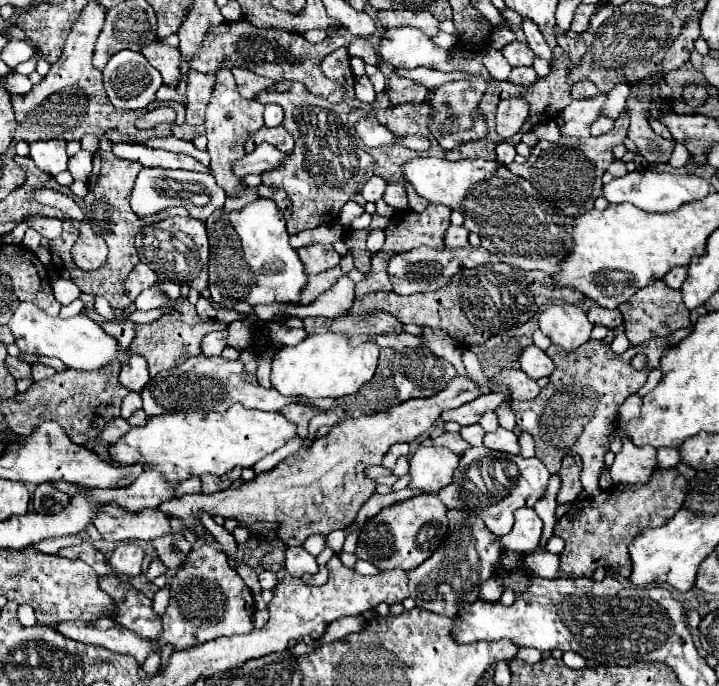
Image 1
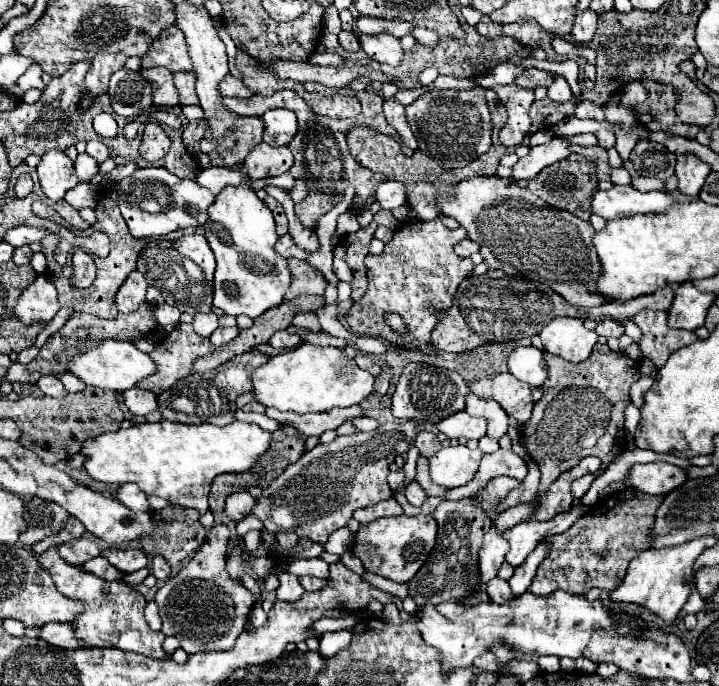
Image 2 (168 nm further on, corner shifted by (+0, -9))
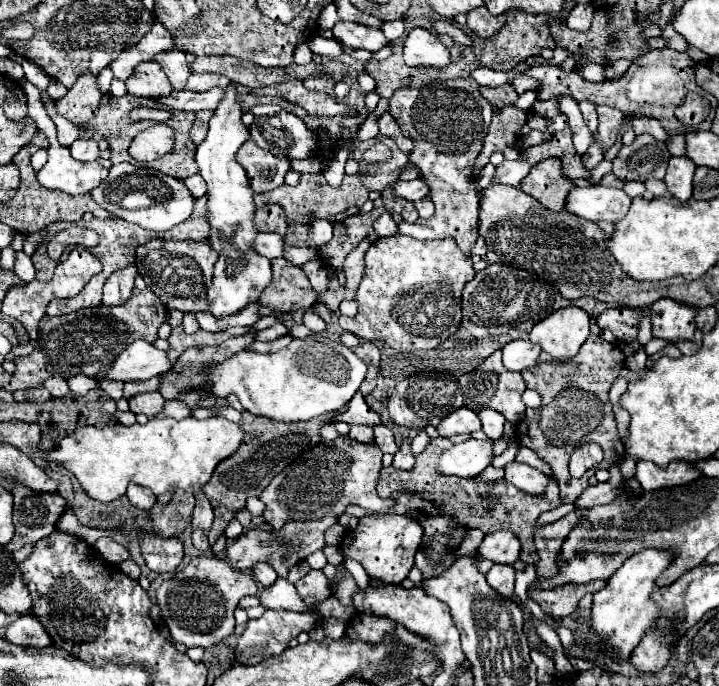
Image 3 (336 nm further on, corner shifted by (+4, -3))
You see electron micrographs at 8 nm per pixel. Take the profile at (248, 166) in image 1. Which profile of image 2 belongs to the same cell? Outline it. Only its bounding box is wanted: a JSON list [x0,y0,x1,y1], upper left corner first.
[197,168,247,194]

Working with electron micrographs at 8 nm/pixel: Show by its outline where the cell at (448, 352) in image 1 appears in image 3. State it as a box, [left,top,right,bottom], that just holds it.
[477,408,505,440]

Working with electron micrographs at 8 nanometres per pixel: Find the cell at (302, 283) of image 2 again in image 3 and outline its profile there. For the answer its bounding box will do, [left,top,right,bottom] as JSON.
[261,258,317,312]

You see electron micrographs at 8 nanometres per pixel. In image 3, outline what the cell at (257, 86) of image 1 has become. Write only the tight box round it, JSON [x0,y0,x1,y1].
[187,74,231,92]

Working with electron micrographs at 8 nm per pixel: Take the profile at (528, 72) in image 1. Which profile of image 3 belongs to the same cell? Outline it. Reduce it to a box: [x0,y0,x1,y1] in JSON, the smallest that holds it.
[479,84,519,108]

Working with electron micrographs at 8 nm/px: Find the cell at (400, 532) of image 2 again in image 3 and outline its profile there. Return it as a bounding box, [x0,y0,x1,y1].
[339,514,423,584]

